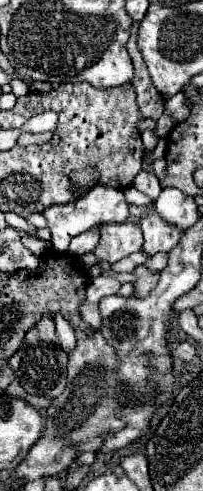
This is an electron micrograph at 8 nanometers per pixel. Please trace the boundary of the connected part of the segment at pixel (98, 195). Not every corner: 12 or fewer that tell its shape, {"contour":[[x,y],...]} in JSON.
{"contour":[[94,186],[44,212],[54,252],[74,236],[126,222],[122,190]]}

